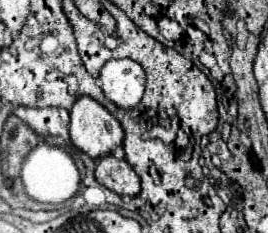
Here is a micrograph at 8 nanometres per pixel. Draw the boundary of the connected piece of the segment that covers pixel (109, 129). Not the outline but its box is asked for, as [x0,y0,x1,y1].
[71,96,123,160]

